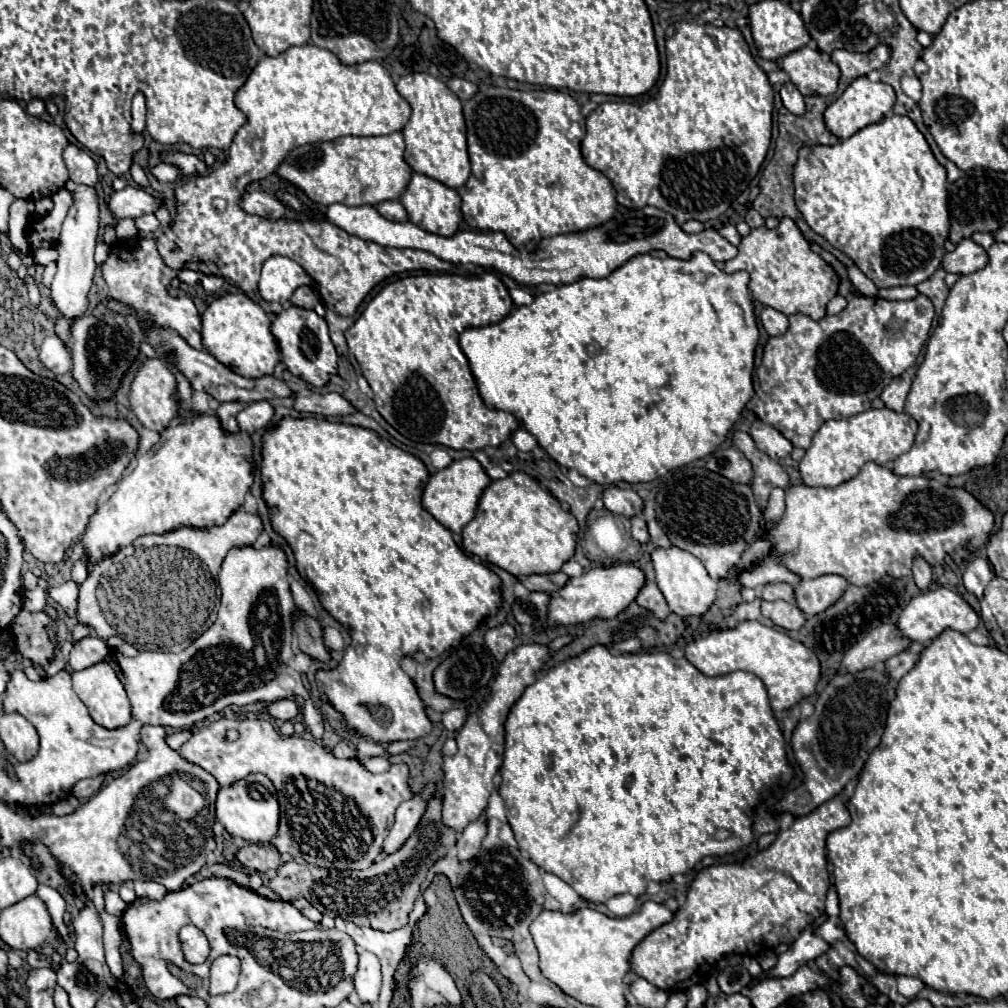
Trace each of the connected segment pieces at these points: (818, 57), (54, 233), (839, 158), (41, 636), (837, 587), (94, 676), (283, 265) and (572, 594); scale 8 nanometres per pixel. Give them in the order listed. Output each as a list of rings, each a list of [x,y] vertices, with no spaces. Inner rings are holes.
[[[809,46],[787,54],[781,68],[787,72],[789,80],[799,88],[803,96],[827,96],[837,90],[839,68],[829,58],[823,58],[819,50]]]
[[[65,188],[55,192],[51,196],[51,200],[55,204],[53,210],[47,216],[43,216],[39,220],[31,220],[27,224],[25,236],[27,236],[27,240],[31,242],[33,248],[41,248],[41,246],[51,248],[51,246],[55,246],[55,242],[59,238],[59,232],[61,232],[61,224],[67,216],[67,210],[69,210],[71,202],[73,202],[71,194]]]
[[[887,116],[875,124],[869,124],[865,128],[861,128],[859,132],[855,132],[851,138],[841,140],[835,146],[805,146],[799,150],[799,160],[795,164],[795,202],[799,212],[803,214],[803,218],[807,220],[807,224],[821,234],[829,244],[833,244],[837,250],[845,252],[849,258],[853,258],[853,262],[857,264],[857,268],[875,282],[877,288],[893,288],[893,286],[917,286],[919,282],[927,280],[939,266],[941,266],[941,258],[945,254],[945,240],[949,236],[949,210],[947,210],[947,176],[945,176],[945,168],[935,160],[925,136],[917,130],[917,126],[911,122],[911,118],[907,116]]]
[[[21,610],[9,626],[15,636],[15,644],[19,642],[19,638],[23,640],[27,634],[27,656],[23,658],[39,666],[45,666],[53,658],[53,642],[49,640],[49,634],[47,634],[49,624],[51,620],[45,612]]]
[[[825,574],[813,580],[801,580],[795,586],[795,600],[801,612],[811,618],[839,600],[845,592],[847,580],[837,574]]]
[[[107,660],[97,662],[85,670],[73,672],[73,690],[83,700],[83,704],[89,708],[89,714],[97,724],[101,724],[105,728],[121,728],[121,726],[129,724],[131,704],[129,704],[127,692],[123,688],[121,680],[117,678],[113,666]]]
[[[271,256],[265,260],[259,280],[259,294],[267,302],[285,304],[291,300],[291,294],[303,286],[311,284],[309,274],[287,256]]]
[[[613,564],[609,568],[591,568],[579,578],[569,578],[563,588],[551,594],[551,606],[547,614],[549,626],[569,626],[589,622],[593,618],[615,618],[623,612],[639,594],[645,584],[645,574],[633,564]]]

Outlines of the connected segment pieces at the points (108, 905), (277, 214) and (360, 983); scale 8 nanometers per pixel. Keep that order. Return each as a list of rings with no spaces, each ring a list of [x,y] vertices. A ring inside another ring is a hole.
[[[105,890],[105,910],[107,910],[109,914],[113,914],[113,916],[121,916],[121,914],[125,912],[125,908],[127,908],[127,904],[119,898],[117,892],[113,892],[113,890]]]
[[[253,190],[253,192],[245,192],[241,196],[241,208],[247,214],[257,214],[261,218],[271,218],[271,220],[279,220],[285,216],[285,206],[267,192],[261,190]]]
[[[359,952],[359,966],[357,966],[357,974],[355,974],[355,990],[361,998],[361,1002],[367,1004],[375,1004],[379,998],[379,990],[381,990],[381,966],[379,960],[375,958],[375,954],[371,952]]]

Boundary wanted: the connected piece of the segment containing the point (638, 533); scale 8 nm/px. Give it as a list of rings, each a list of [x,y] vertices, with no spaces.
[[[633,516],[633,518],[631,518],[631,536],[633,536],[637,542],[641,542],[641,544],[645,544],[645,542],[649,540],[647,524],[645,524],[645,520],[643,520],[641,516]]]

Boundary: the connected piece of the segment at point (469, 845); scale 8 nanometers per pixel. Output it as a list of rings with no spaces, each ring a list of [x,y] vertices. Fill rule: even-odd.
[[[483,820],[471,822],[471,824],[463,830],[463,834],[459,836],[459,840],[457,840],[457,846],[455,846],[455,848],[457,848],[457,858],[459,858],[461,862],[475,858],[475,854],[477,854],[479,848],[481,848],[481,842],[483,842],[485,834],[487,834],[487,826],[485,826]]]

